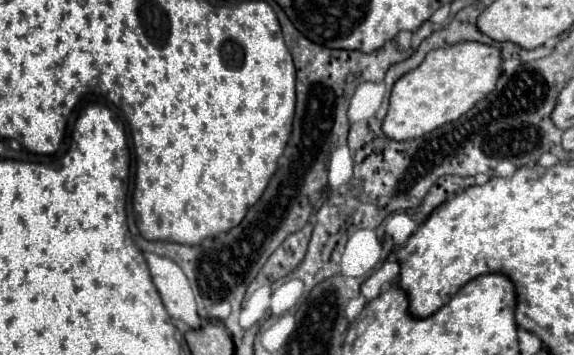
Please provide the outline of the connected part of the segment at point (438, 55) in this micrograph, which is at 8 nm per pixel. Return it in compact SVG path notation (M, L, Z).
M463 41L431 51L417 69L405 73L393 85L383 133L395 141L407 141L459 119L495 89L495 83L503 73L501 65L501 49L477 41Z

